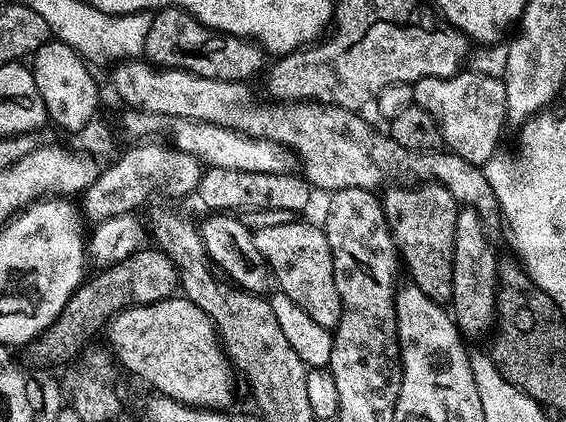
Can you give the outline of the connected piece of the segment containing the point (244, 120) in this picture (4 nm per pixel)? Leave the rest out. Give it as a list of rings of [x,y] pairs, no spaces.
[[[133,59],[131,61],[126,61],[115,66],[116,69],[112,73],[112,81],[116,84],[116,89],[120,92],[120,97],[124,100],[123,104],[130,108],[141,109],[144,112],[156,112],[158,115],[172,115],[172,116],[182,116],[186,118],[188,121],[202,121],[206,125],[213,126],[215,128],[223,128],[227,129],[231,132],[238,131],[237,134],[246,137],[252,138],[262,138],[266,141],[274,142],[278,145],[282,145],[287,147],[290,151],[296,154],[297,160],[299,161],[300,167],[303,167],[302,175],[306,181],[315,190],[320,191],[320,189],[326,191],[326,193],[336,192],[342,189],[370,189],[375,190],[377,188],[376,185],[380,185],[383,181],[385,183],[391,182],[391,177],[396,177],[400,172],[408,173],[425,173],[426,178],[431,179],[433,182],[440,184],[442,187],[448,189],[450,193],[456,197],[457,201],[461,206],[477,209],[480,212],[480,216],[485,219],[491,219],[492,216],[497,216],[498,206],[496,204],[496,196],[494,195],[494,191],[490,187],[490,183],[486,179],[486,175],[484,174],[483,168],[479,165],[475,165],[474,163],[470,163],[466,159],[462,159],[458,156],[457,153],[451,151],[443,151],[444,153],[440,153],[441,151],[428,151],[423,155],[414,155],[413,150],[404,149],[400,146],[396,141],[389,139],[387,136],[384,137],[380,133],[375,133],[374,130],[371,129],[370,126],[367,125],[366,122],[363,121],[361,114],[359,112],[353,111],[351,109],[344,109],[342,106],[338,105],[330,105],[324,104],[321,101],[315,100],[285,100],[281,103],[276,99],[267,99],[268,101],[259,101],[256,98],[256,93],[251,88],[253,87],[251,84],[242,82],[242,81],[219,81],[216,77],[197,77],[196,74],[188,72],[186,69],[165,69],[157,67],[147,60],[144,59]]]

